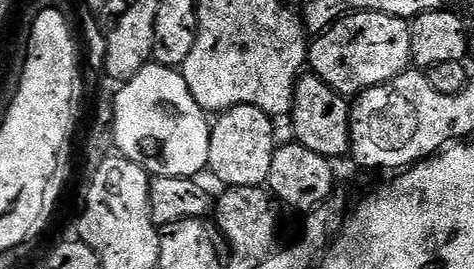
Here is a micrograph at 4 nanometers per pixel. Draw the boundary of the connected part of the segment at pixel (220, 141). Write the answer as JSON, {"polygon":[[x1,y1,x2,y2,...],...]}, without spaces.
{"polygon":[[237,106,221,111,210,127,209,173,214,173,226,188,266,186,270,180,272,156,276,149,274,122,275,119,271,115,255,106]]}

